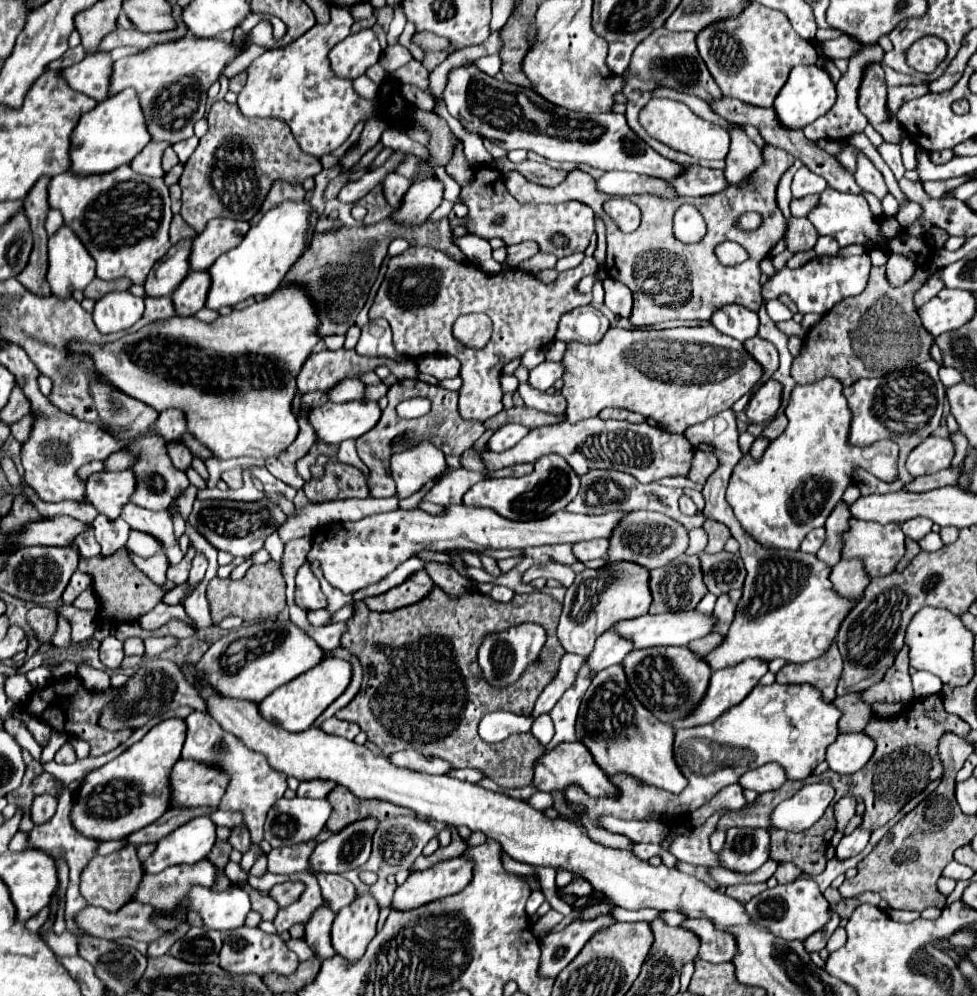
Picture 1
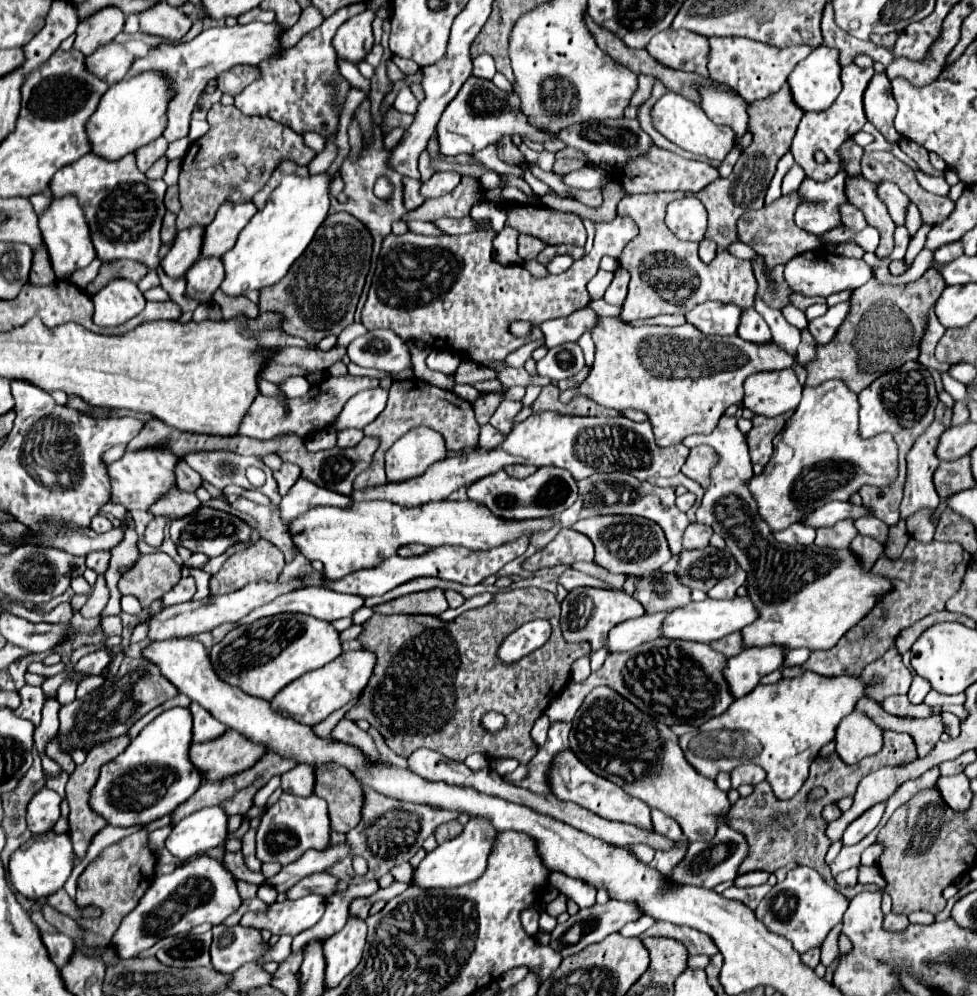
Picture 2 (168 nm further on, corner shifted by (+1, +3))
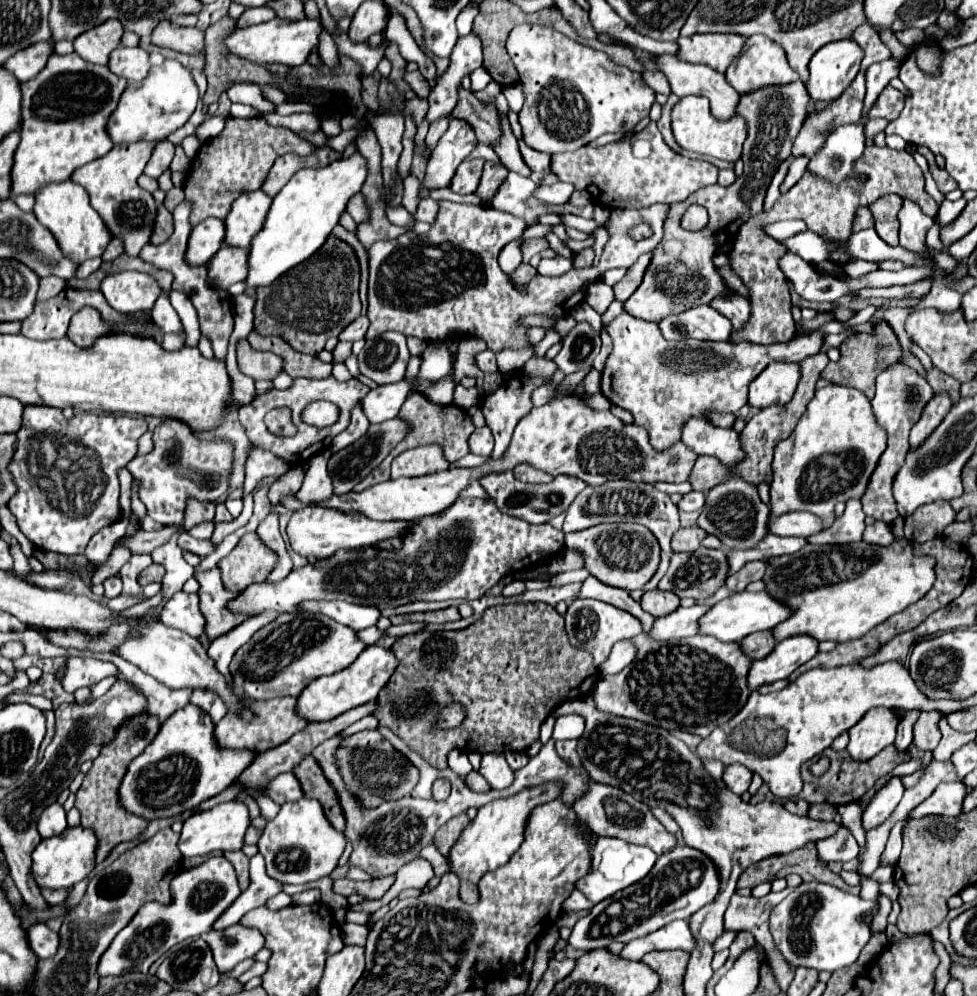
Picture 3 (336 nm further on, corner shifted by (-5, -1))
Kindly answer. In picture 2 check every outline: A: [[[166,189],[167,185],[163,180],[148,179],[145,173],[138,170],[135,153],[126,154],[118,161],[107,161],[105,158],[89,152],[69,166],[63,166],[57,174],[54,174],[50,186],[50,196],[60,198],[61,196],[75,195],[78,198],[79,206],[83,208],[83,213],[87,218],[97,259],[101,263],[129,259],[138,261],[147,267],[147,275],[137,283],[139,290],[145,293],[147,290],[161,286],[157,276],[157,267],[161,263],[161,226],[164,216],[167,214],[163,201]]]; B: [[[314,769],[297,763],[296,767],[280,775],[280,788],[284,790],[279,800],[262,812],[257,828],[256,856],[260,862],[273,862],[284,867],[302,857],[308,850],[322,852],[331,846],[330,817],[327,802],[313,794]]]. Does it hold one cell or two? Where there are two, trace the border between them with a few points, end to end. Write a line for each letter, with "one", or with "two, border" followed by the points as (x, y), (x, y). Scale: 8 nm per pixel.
A: one
B: two, border (284, 793), (288, 791), (301, 796), (312, 794)

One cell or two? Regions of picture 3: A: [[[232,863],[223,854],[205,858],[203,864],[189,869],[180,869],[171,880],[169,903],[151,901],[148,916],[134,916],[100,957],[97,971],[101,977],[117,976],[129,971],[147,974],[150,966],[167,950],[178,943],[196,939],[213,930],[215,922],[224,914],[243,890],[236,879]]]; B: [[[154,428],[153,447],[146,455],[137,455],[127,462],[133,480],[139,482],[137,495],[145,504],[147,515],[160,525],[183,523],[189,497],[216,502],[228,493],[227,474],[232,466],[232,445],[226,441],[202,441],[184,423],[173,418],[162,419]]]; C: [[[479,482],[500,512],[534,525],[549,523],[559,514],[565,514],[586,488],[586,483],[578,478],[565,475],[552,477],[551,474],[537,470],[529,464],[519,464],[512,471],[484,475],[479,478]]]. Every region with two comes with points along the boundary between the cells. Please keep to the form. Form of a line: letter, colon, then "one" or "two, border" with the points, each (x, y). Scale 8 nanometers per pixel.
A: one
B: one
C: two, border (512, 471), (512, 474), (518, 480), (524, 482), (547, 482), (553, 477)

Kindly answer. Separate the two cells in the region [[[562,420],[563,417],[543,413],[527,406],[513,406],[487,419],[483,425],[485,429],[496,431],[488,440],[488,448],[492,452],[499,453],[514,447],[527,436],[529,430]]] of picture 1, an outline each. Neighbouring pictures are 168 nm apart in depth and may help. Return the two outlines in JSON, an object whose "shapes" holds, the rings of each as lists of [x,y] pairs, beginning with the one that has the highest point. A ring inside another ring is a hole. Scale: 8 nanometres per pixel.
{"shapes":[[[[513,406],[511,409],[501,411],[497,413],[497,415],[487,419],[483,425],[485,429],[498,431],[498,429],[501,429],[501,427],[505,425],[516,423],[527,426],[528,429],[533,430],[537,427],[554,424],[562,420],[563,417],[550,415],[550,413],[543,413],[527,406]]],[[[510,423],[498,429],[494,435],[488,440],[488,448],[492,452],[503,452],[511,449],[515,444],[519,443],[523,437],[529,433],[527,426],[521,424]]]]}

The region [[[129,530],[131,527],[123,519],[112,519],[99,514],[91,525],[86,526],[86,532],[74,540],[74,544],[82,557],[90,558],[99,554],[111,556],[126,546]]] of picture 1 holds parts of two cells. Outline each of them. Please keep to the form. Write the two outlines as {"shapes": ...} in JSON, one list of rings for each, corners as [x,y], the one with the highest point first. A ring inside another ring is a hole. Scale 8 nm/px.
{"shapes":[[[[99,514],[91,525],[103,556],[111,556],[126,546],[131,527],[123,519],[112,519]]],[[[92,525],[86,526],[86,532],[83,532],[76,540],[74,544],[77,545],[78,553],[82,557],[90,558],[101,554],[101,546],[97,540],[95,540]]]]}

